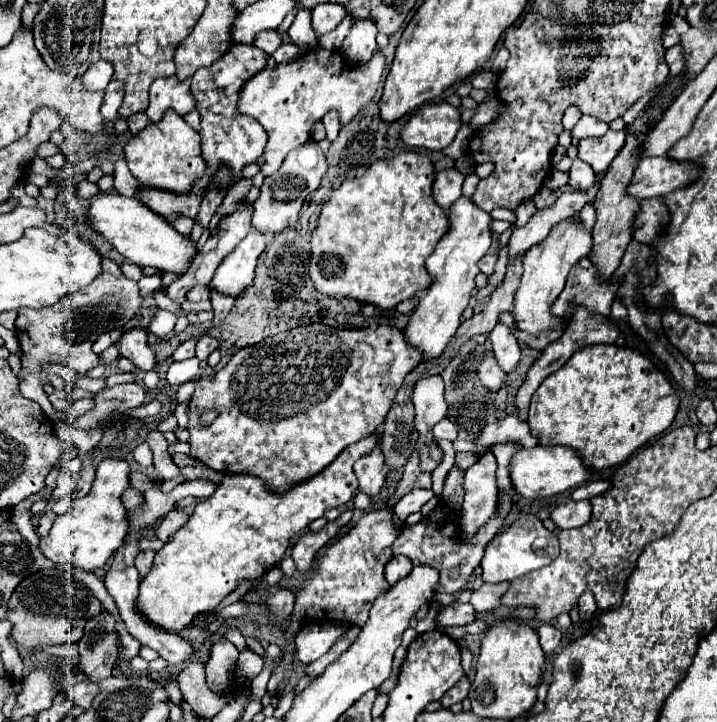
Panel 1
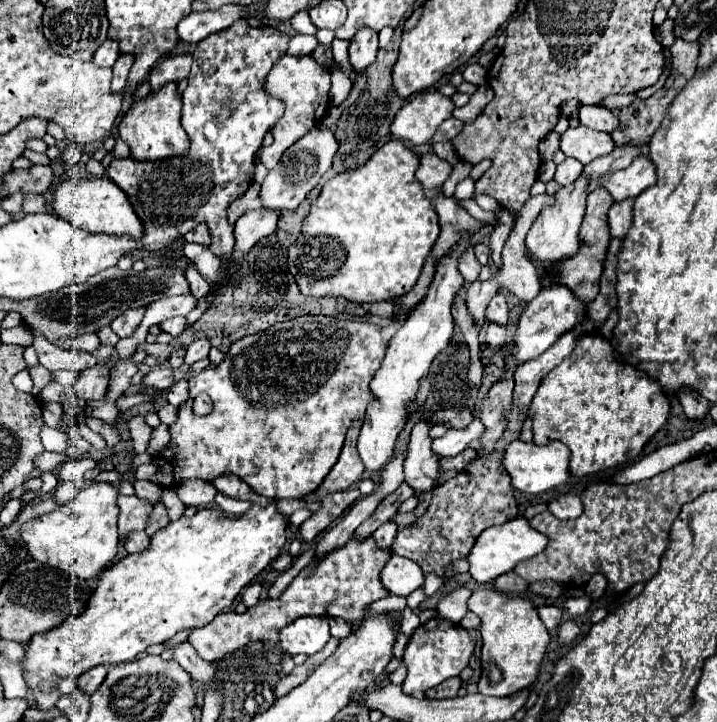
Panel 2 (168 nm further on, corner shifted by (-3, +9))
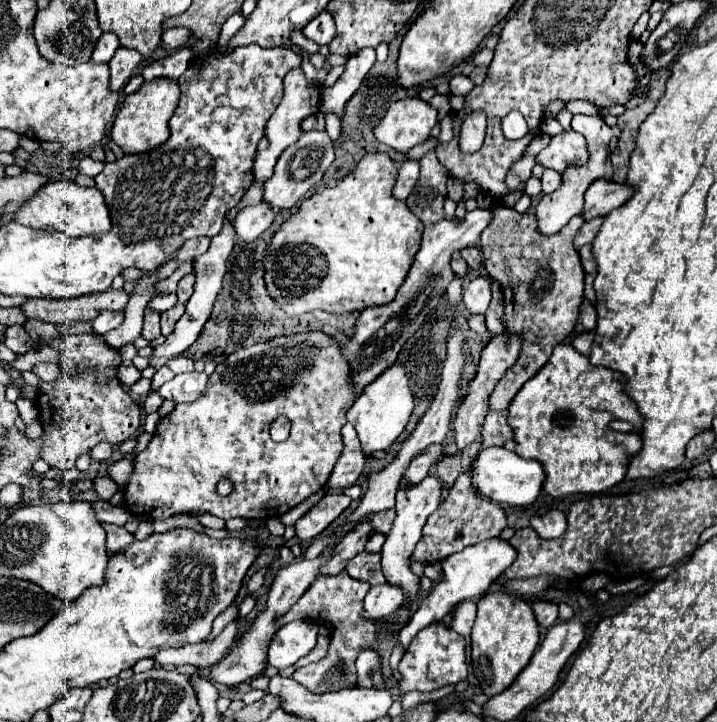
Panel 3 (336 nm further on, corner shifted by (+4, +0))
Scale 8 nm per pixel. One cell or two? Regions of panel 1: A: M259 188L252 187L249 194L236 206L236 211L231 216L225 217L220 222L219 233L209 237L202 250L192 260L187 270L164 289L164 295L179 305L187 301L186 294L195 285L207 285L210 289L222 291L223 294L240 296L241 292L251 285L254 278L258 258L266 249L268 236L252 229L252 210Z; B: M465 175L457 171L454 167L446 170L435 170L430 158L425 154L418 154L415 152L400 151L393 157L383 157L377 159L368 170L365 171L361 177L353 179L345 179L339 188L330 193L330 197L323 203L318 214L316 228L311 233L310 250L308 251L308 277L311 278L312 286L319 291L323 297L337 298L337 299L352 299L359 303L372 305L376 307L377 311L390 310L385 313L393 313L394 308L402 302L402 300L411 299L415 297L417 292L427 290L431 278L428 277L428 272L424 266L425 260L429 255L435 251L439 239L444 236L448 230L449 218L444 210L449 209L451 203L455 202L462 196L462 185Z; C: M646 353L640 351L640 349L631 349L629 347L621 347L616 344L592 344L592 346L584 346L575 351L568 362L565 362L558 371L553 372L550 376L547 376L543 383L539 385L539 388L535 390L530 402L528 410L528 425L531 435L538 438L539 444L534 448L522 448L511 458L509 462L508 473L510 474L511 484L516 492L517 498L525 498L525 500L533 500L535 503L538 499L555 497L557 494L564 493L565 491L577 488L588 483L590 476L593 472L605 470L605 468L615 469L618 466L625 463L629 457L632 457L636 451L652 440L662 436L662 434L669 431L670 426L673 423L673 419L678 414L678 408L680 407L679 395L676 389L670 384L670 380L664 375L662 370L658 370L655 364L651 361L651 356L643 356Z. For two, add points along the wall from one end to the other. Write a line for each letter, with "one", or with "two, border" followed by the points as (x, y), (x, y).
A: two, border (251, 228), (214, 269), (210, 285)
B: two, border (436, 170), (431, 182), (431, 197), (444, 209)
C: two, border (539, 444), (569, 446), (581, 459), (581, 462), (593, 471)

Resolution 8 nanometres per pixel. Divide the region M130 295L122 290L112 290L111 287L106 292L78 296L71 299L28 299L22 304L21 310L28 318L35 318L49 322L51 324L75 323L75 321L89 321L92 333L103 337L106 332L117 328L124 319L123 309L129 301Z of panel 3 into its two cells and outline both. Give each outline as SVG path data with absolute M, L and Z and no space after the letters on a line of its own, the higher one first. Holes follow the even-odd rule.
M122 290L78 296L71 299L28 299L21 310L28 318L35 318L51 324L94 321L103 310L123 311L130 295Z
M103 310L102 313L97 314L94 321L91 321L92 333L103 337L106 332L117 328L123 322L123 311Z

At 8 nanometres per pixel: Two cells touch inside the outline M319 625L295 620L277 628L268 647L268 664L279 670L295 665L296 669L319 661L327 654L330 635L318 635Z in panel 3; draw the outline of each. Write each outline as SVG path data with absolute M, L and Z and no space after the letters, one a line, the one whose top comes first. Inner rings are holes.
M295 620L277 628L269 643L268 664L281 670L310 654L316 644L319 627L311 621Z
M318 635L316 644L311 650L310 654L299 659L294 665L296 669L301 668L302 666L307 666L313 662L319 661L320 658L323 658L327 654L327 648L330 644L330 635Z

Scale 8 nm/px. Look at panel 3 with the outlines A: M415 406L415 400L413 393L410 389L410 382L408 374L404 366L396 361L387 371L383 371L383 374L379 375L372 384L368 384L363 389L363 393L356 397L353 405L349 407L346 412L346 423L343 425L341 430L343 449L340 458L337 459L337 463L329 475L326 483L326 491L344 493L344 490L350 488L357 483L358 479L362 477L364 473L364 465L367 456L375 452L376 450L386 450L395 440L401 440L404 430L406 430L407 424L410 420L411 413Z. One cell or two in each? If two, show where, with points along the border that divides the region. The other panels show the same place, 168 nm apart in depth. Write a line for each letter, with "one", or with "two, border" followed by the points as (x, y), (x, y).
A: two, border (346, 423), (349, 422), (353, 426), (361, 449), (366, 456)

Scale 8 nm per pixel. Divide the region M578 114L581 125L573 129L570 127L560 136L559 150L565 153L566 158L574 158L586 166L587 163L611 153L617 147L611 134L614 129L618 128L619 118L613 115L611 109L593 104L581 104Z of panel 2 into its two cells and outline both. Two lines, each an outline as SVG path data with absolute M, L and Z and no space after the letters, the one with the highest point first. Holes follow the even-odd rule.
M581 104L578 114L580 123L585 127L595 129L595 131L612 134L614 129L619 126L619 118L613 115L611 109L604 106Z
M582 124L573 129L570 127L559 139L559 150L565 153L566 158L581 161L584 166L597 157L611 153L615 147L611 133L595 131Z

